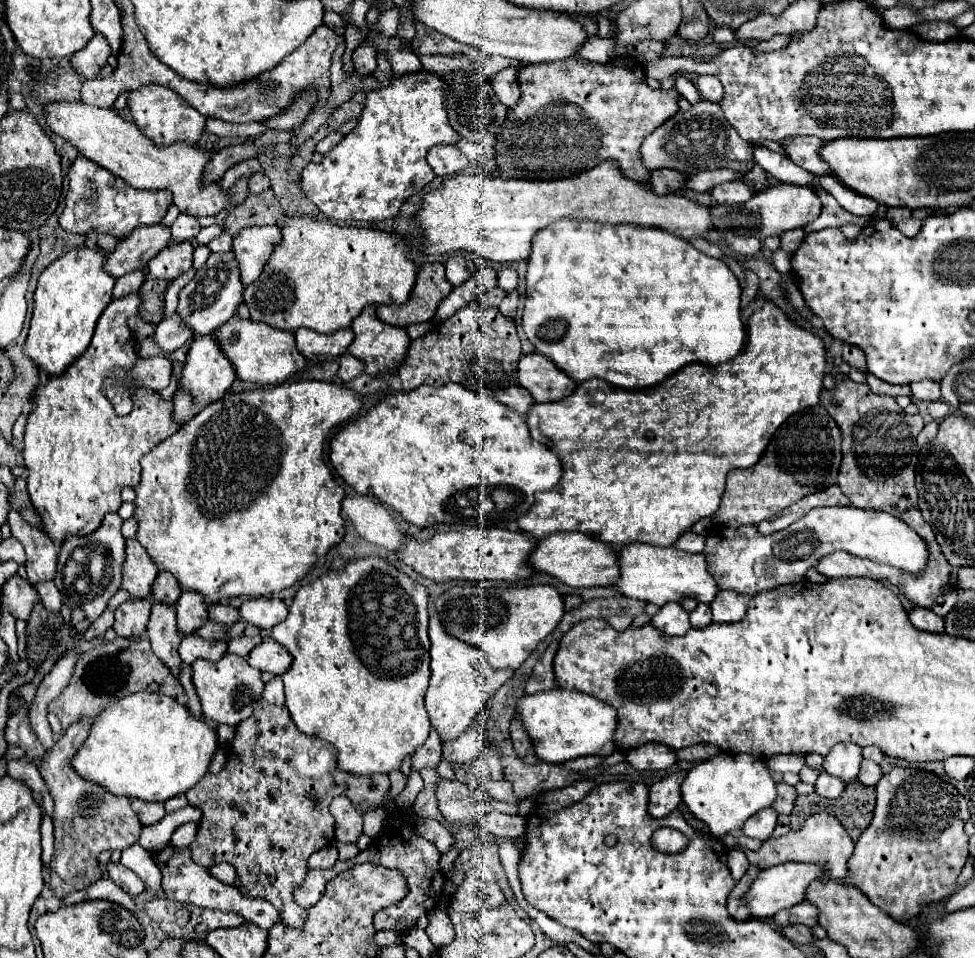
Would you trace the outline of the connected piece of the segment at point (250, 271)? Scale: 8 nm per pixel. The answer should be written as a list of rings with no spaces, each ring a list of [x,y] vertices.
[[[277,224],[271,226],[251,226],[241,230],[235,236],[231,252],[237,258],[237,266],[241,270],[243,286],[249,286],[263,272],[263,266],[273,250],[273,246],[281,240],[281,232]]]

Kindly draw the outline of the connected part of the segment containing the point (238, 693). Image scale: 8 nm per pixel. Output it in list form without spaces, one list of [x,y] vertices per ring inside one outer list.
[[[227,652],[219,662],[209,662],[209,660],[193,662],[193,686],[201,700],[203,716],[207,720],[213,720],[217,724],[237,726],[239,722],[243,722],[253,714],[265,684],[257,668],[251,668],[241,656]]]

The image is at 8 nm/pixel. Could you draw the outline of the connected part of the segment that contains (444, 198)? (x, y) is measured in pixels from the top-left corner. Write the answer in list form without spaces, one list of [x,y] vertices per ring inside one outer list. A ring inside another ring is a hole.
[[[601,162],[591,170],[585,170],[577,176],[565,180],[513,180],[513,178],[489,178],[489,176],[455,176],[445,180],[439,188],[427,192],[423,196],[423,208],[417,212],[417,220],[425,230],[427,242],[439,250],[439,254],[453,250],[469,250],[481,258],[493,262],[515,262],[527,260],[531,254],[533,236],[545,228],[547,224],[559,218],[587,218],[605,224],[641,224],[641,226],[659,226],[665,228],[685,240],[689,238],[705,238],[713,230],[713,214],[711,206],[697,204],[679,194],[663,194],[657,196],[647,184],[635,182],[631,178],[623,178],[617,162]]]

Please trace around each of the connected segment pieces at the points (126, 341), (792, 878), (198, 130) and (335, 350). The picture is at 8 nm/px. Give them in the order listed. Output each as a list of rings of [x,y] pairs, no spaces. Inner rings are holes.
[[[127,294],[113,300],[107,310],[97,320],[97,328],[93,340],[85,354],[81,354],[63,374],[49,376],[47,384],[39,386],[31,400],[35,408],[31,410],[25,424],[25,448],[23,458],[29,472],[27,488],[35,510],[43,520],[43,530],[53,538],[55,544],[61,544],[67,534],[91,534],[101,526],[101,520],[109,512],[117,512],[121,506],[121,488],[137,486],[141,482],[141,458],[147,450],[153,450],[157,442],[163,442],[171,434],[179,430],[179,426],[171,420],[173,404],[171,400],[159,398],[153,390],[145,386],[133,386],[131,370],[137,364],[137,344],[133,344],[133,334],[127,326],[127,320],[139,312],[141,294]],[[105,378],[113,378],[117,384],[131,390],[133,410],[127,416],[115,414],[109,398],[105,396],[103,382]]]
[[[785,862],[785,864],[769,866],[759,872],[759,876],[753,880],[749,890],[745,892],[745,896],[743,896],[745,906],[749,908],[753,918],[775,916],[779,910],[789,908],[797,902],[803,902],[807,886],[811,884],[811,880],[815,880],[821,874],[827,874],[823,866],[811,866],[811,864],[803,864],[803,862]]]
[[[149,84],[149,86],[143,86],[141,90],[131,90],[129,98],[127,98],[127,106],[129,106],[131,116],[133,116],[135,124],[139,126],[139,130],[159,146],[167,146],[177,140],[197,144],[197,140],[201,138],[201,134],[205,130],[207,118],[201,118],[201,114],[197,114],[197,110],[193,110],[193,106],[189,106],[189,102],[185,102],[179,94],[175,94],[173,90],[169,90],[165,86]]]
[[[341,328],[333,336],[323,336],[315,330],[295,330],[297,338],[297,348],[301,354],[313,362],[325,362],[325,360],[335,360],[343,352],[347,352],[347,346],[353,342],[353,330],[351,328]]]

